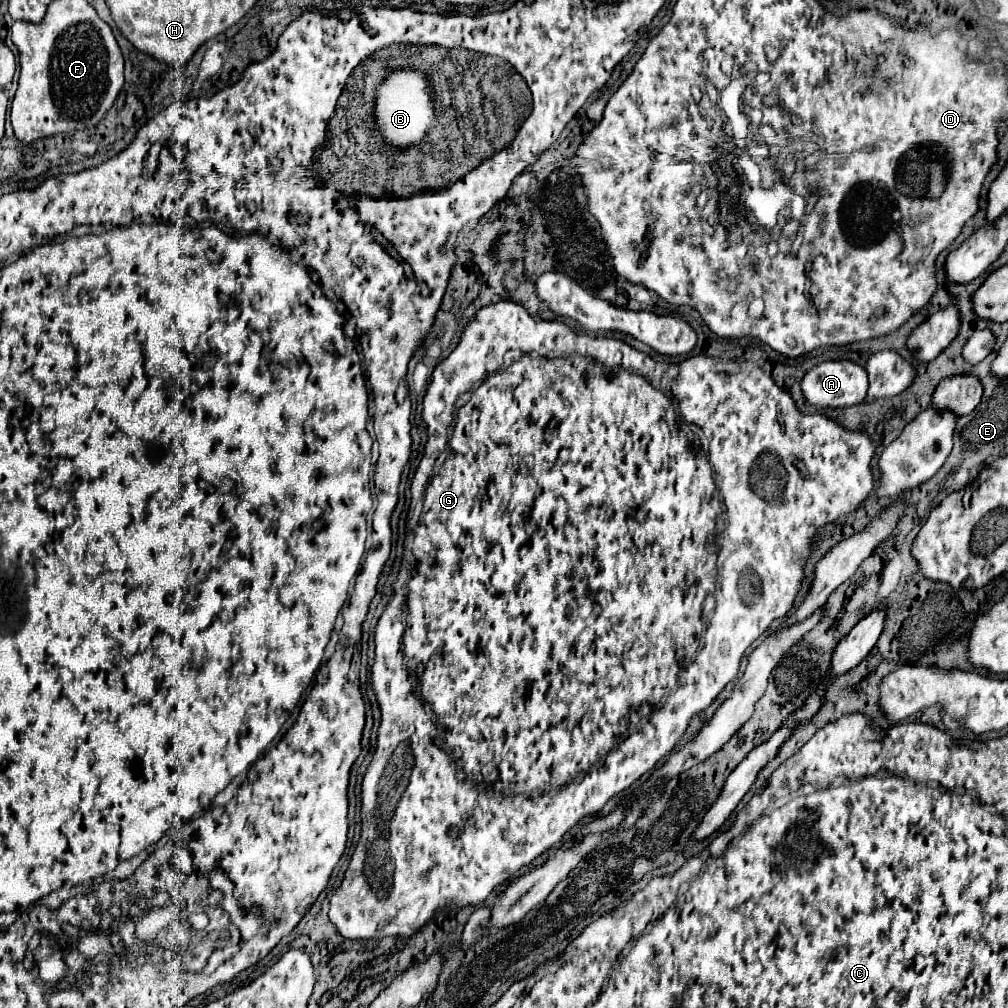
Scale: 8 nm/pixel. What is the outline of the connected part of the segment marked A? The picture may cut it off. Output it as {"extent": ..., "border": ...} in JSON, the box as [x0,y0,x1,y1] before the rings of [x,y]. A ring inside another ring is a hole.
{"extent":[801,360,869,408],"border":[[[827,360],[811,368],[801,384],[803,396],[809,404],[821,406],[821,408],[837,408],[837,406],[853,406],[865,400],[869,388],[869,378],[865,366],[853,362],[853,360]]]}

